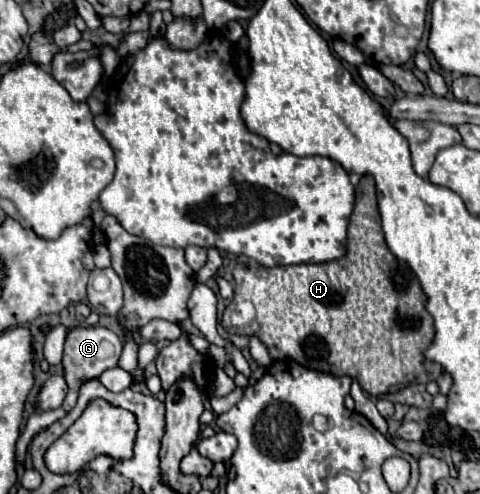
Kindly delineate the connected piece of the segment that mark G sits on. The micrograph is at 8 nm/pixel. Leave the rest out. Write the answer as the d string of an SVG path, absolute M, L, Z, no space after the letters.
M96 326L96 328L72 328L66 336L66 346L64 346L64 358L62 358L62 364L64 364L64 376L66 376L66 382L68 382L68 396L64 400L64 406L60 406L58 410L52 410L50 414L50 420L58 420L62 418L66 412L70 412L76 404L76 398L78 398L78 388L82 386L82 382L86 380L92 380L92 378L98 378L104 370L108 368L114 368L116 366L116 360L120 358L120 352L122 352L122 342L120 338L104 328L104 326Z

